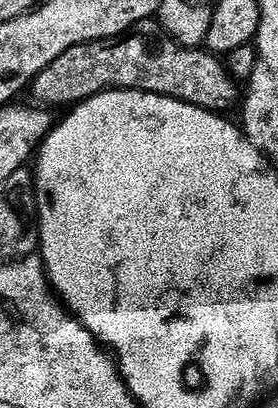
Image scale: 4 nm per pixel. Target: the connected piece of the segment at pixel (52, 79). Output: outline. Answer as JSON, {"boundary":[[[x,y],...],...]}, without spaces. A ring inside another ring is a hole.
{"boundary":[[[128,33],[118,39],[98,39],[95,43],[82,43],[57,57],[30,84],[29,92],[39,103],[48,103],[51,107],[78,105],[85,99],[92,99],[94,95],[102,95],[108,89],[117,91],[144,91],[154,95],[167,95],[171,99],[179,99],[182,103],[191,103],[194,107],[201,107],[205,111],[223,113],[223,110],[235,99],[235,83],[227,76],[216,56],[203,49],[176,49],[166,47],[147,35]]]}

